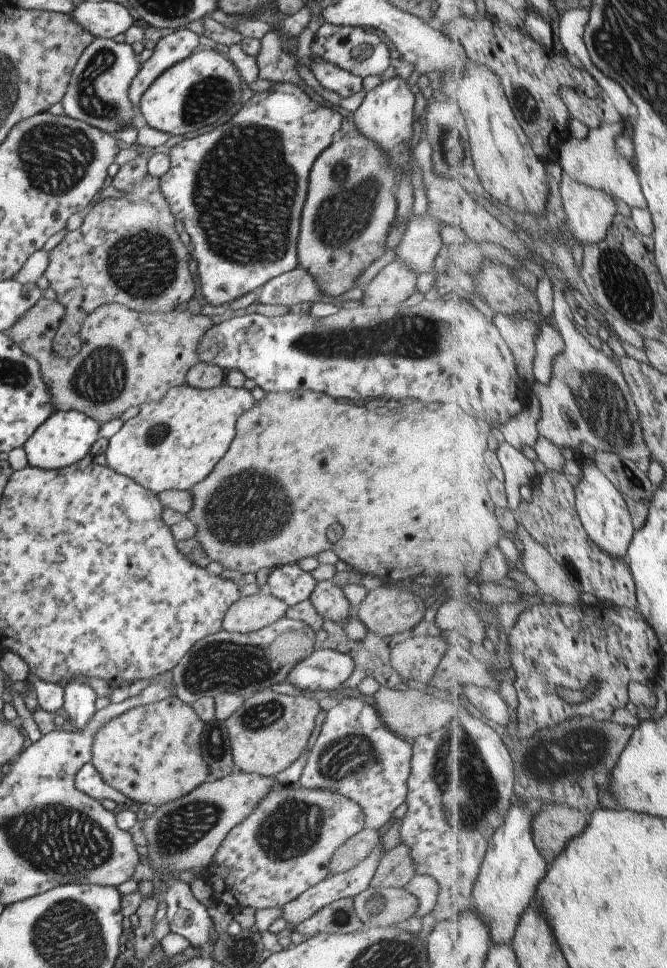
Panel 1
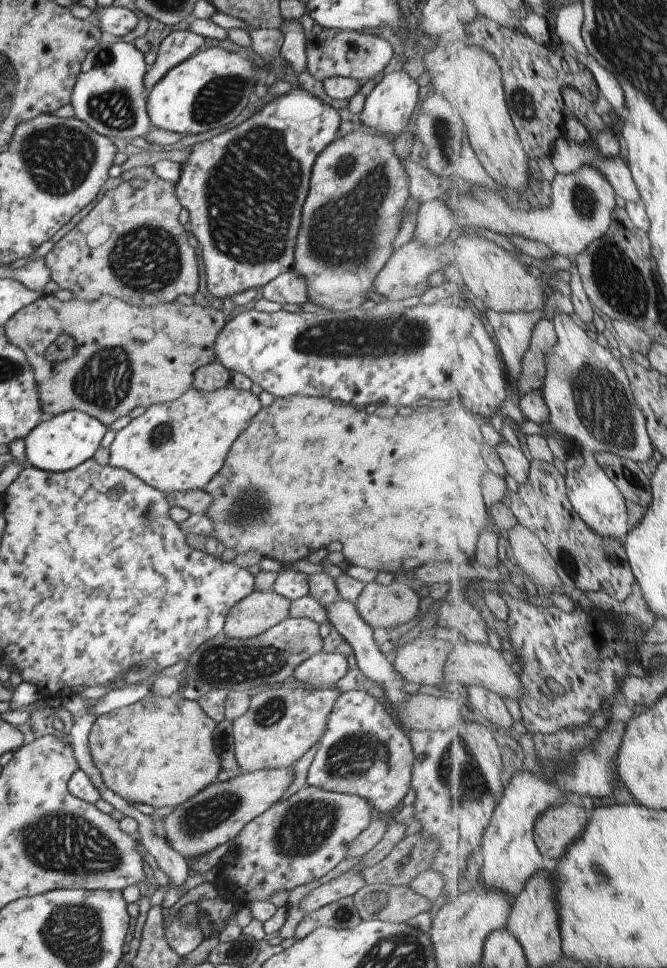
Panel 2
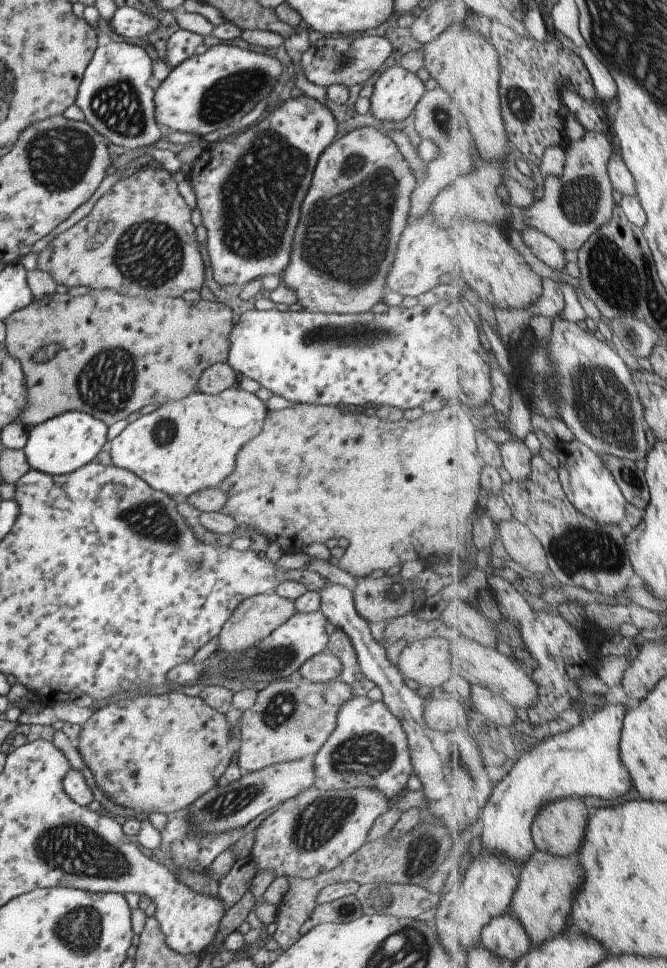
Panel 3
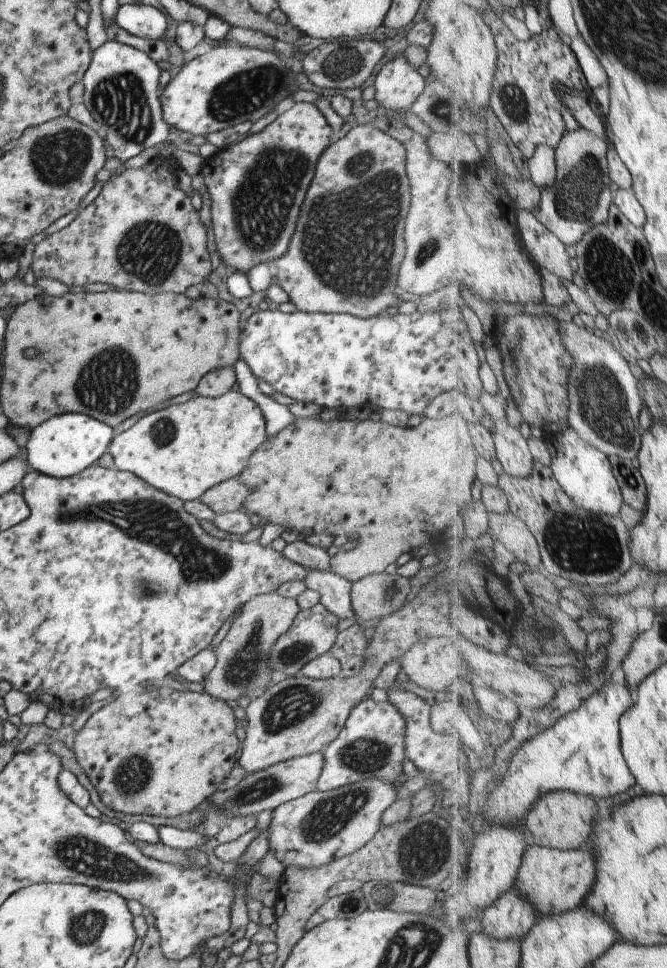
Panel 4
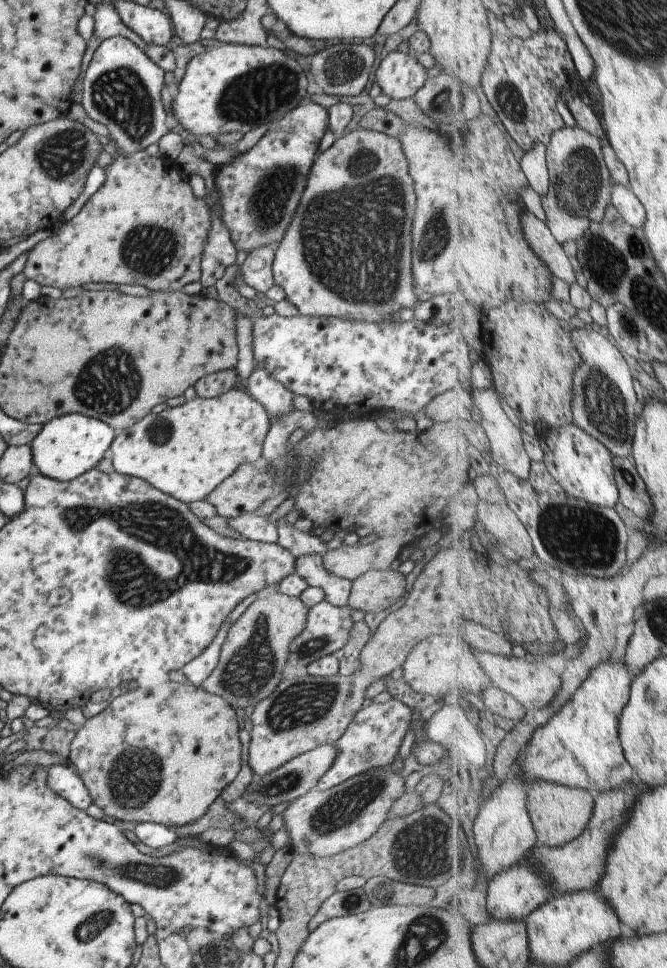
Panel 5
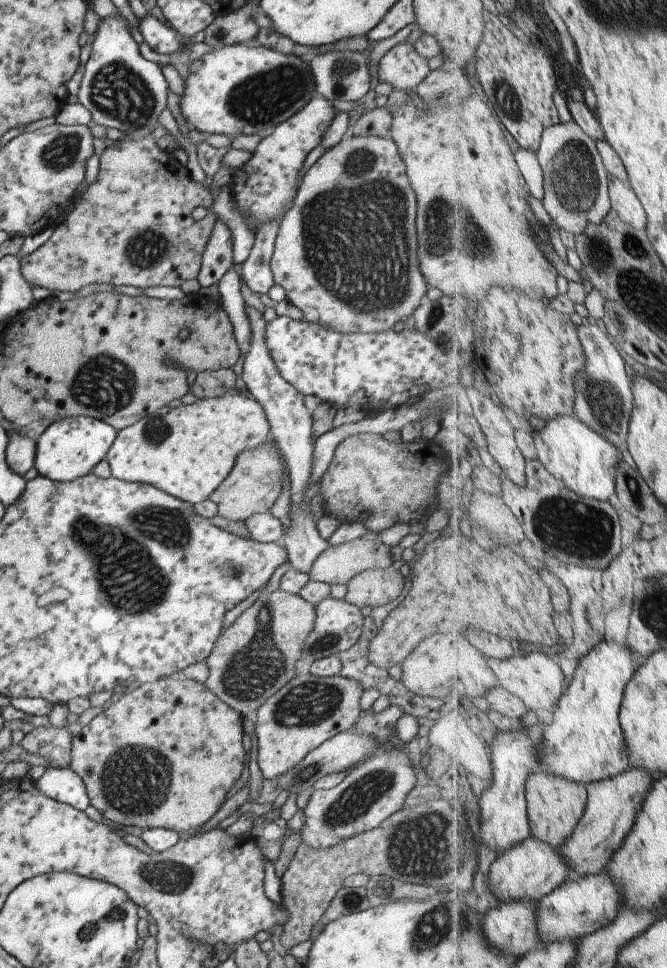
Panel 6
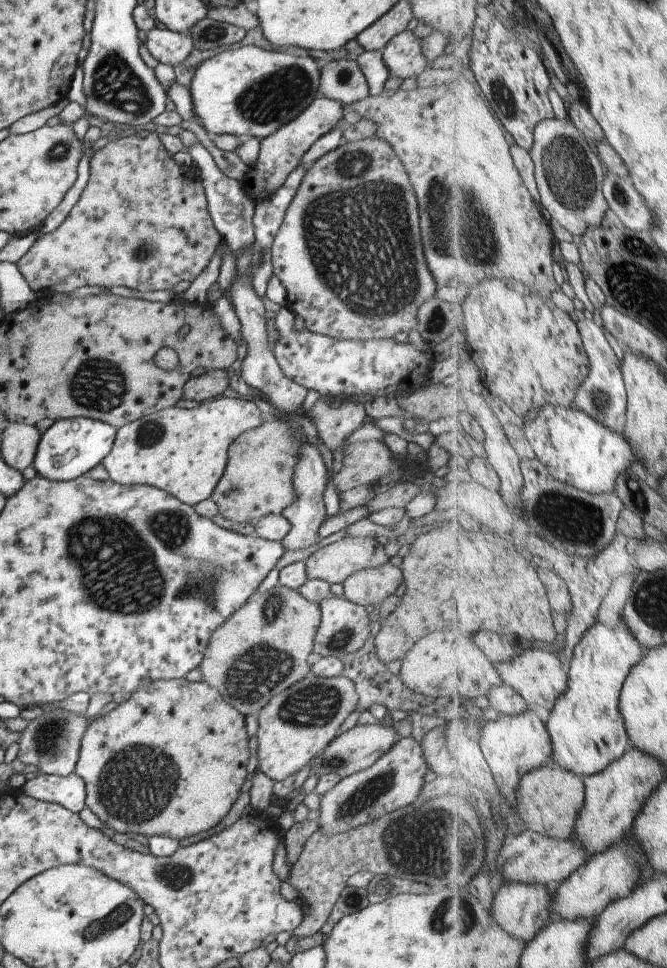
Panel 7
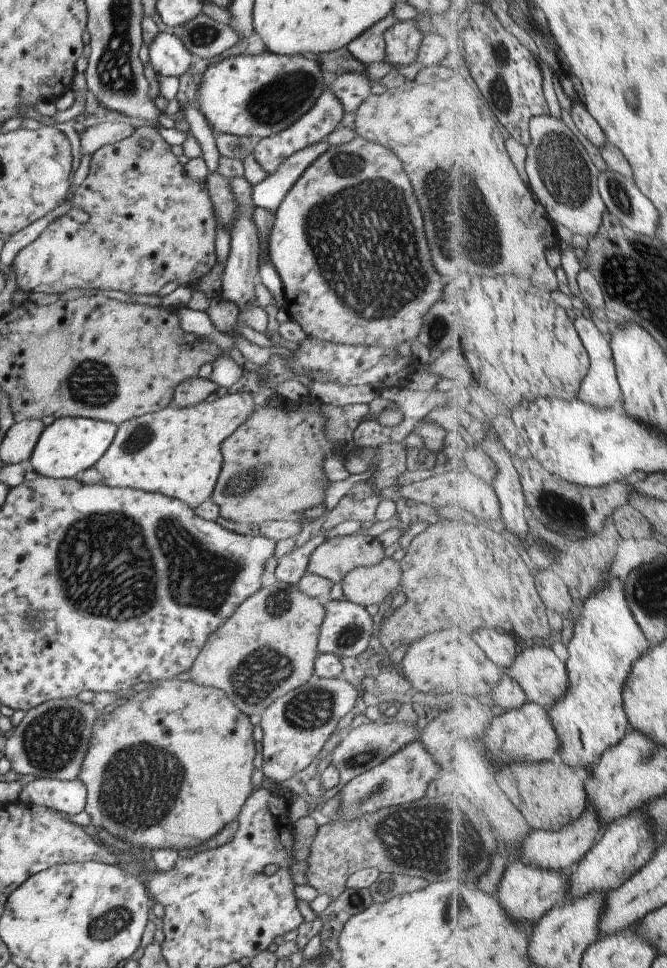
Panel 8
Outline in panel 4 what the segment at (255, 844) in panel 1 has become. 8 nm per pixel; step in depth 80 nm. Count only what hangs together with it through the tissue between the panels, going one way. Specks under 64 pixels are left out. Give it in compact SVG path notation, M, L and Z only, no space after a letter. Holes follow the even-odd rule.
M367 778L358 782L339 786L327 791L310 791L303 796L289 800L277 806L272 812L272 820L269 820L269 832L267 832L267 844L269 852L277 858L285 869L294 868L319 868L327 862L352 854L366 844L381 827L381 817L386 809L394 805L397 790L392 783L383 782L379 778Z

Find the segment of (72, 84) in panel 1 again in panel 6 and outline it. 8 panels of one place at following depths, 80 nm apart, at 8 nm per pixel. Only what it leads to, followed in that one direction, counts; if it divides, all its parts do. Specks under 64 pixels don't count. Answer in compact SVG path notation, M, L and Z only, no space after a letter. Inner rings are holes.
M115 9L116 15L101 17L95 28L95 38L91 52L77 91L77 103L89 112L90 119L97 125L114 128L126 132L126 141L135 141L150 137L156 129L161 111L166 106L168 87L161 74L160 67L155 62L149 62L138 52L138 44L128 32L127 20Z

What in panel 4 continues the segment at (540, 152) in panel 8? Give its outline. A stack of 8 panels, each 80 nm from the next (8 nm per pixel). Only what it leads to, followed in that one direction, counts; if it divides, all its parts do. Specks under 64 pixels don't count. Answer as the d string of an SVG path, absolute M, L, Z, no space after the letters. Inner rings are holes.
M582 127L568 131L555 148L557 178L552 186L542 190L539 212L535 210L533 214L567 246L576 246L595 224L609 219L614 200L611 196L608 151L609 143L605 139Z

